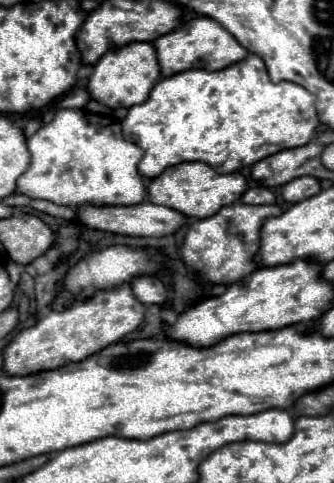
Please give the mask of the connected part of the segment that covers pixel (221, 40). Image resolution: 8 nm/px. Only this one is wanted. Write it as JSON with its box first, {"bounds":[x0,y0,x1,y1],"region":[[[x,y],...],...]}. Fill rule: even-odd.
{"bounds":[153,16,249,76],"region":[[[199,16],[199,18],[185,22],[175,32],[169,32],[167,36],[157,38],[153,42],[153,46],[157,50],[163,76],[173,76],[175,72],[183,72],[183,70],[191,70],[191,68],[205,68],[205,70],[227,68],[227,64],[237,64],[239,60],[243,60],[249,54],[235,40],[235,36],[231,36],[221,24],[217,24],[215,20],[211,20],[207,16]]]}

